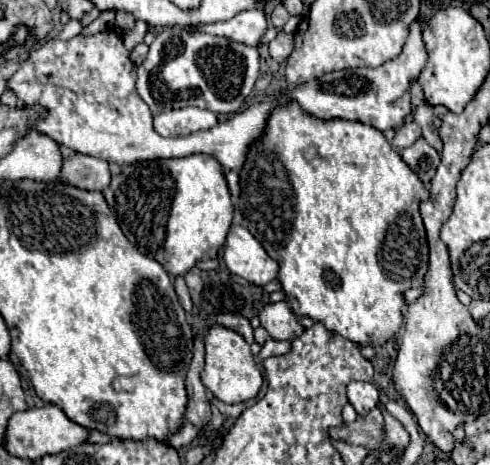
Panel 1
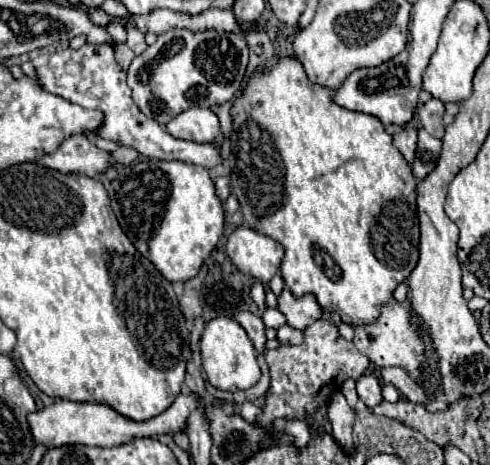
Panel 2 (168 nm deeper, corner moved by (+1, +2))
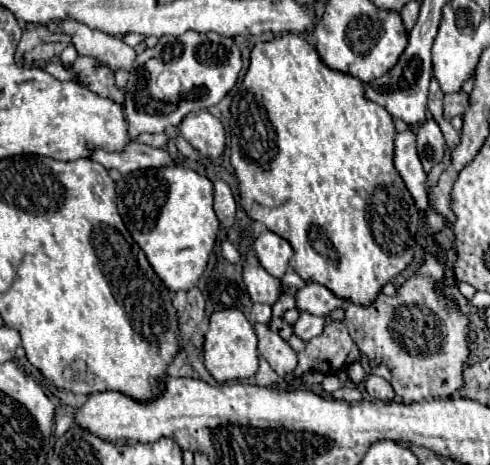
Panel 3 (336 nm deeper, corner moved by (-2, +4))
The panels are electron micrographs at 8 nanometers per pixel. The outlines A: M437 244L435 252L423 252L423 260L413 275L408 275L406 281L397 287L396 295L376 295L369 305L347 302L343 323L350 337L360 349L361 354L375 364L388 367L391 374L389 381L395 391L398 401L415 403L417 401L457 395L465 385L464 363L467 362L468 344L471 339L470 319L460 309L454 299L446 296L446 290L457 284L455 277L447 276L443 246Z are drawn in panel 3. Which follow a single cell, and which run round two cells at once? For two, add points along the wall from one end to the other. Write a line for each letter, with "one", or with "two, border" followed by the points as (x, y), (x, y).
A: one

